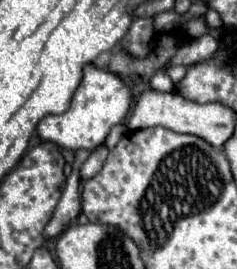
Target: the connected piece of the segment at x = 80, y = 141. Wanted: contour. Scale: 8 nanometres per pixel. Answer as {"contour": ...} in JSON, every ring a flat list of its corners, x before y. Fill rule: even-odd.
{"contour":[[88,63,84,67,84,79,74,93,68,111,60,115,46,115,38,123,38,135,44,141,52,141,64,149,94,151,104,143,108,131,114,125,122,123,122,119,132,107,132,101,134,101,134,87,130,83,126,83,122,77,116,77,116,73,108,69,100,69]]}

